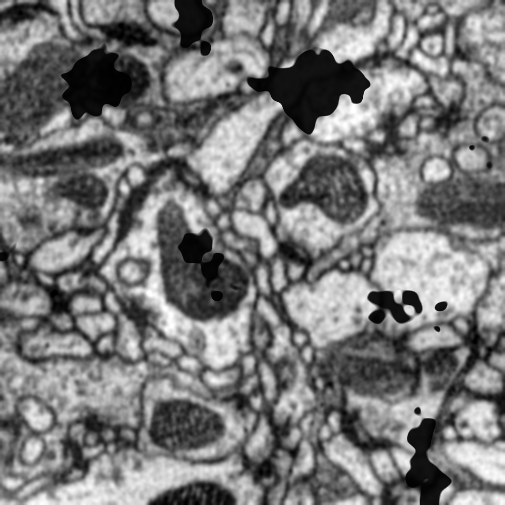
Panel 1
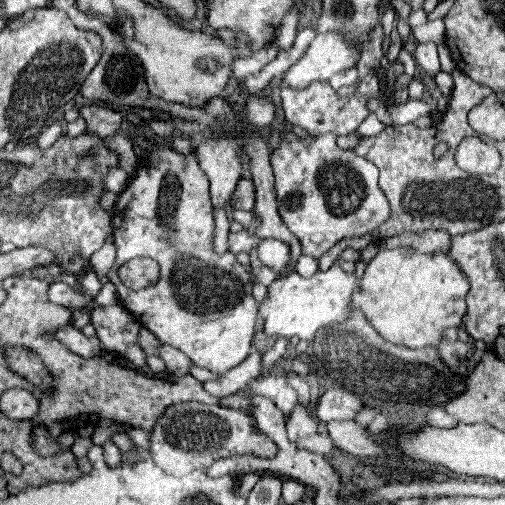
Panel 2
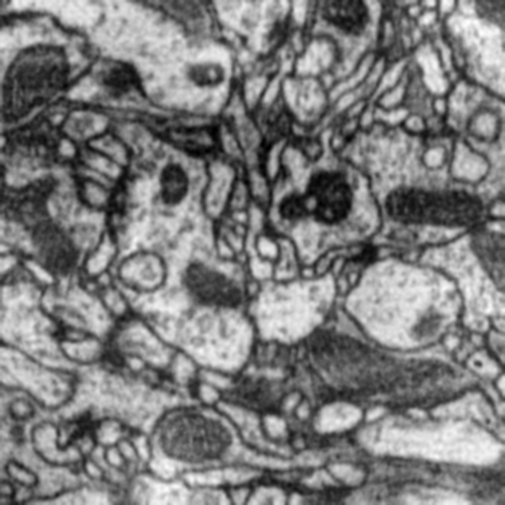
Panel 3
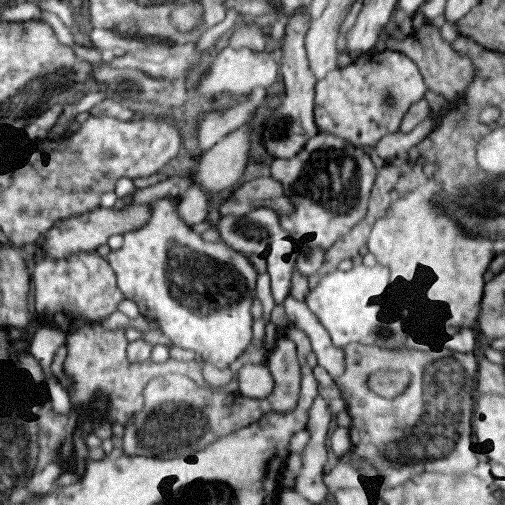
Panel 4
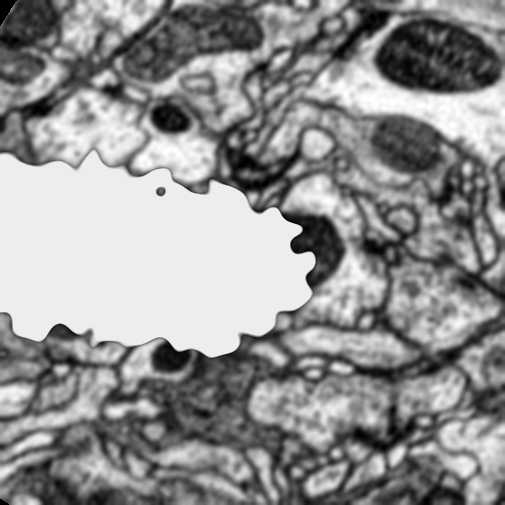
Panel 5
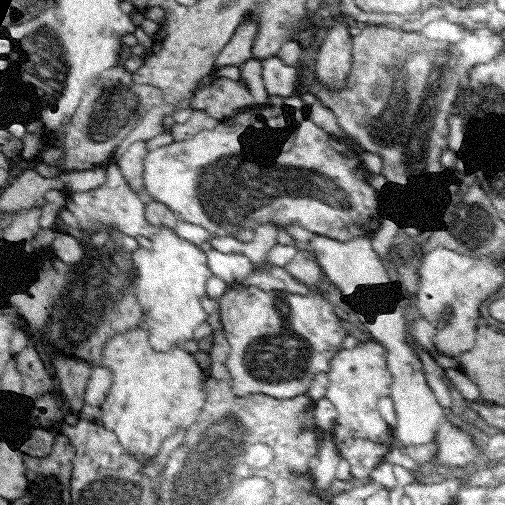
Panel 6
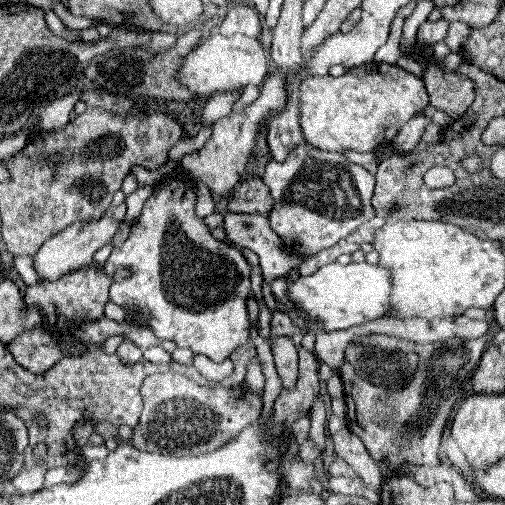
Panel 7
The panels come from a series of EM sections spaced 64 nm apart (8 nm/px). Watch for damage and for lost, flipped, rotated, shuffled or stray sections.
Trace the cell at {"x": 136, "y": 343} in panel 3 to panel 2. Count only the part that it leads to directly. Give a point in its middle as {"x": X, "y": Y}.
{"x": 150, "y": 344}

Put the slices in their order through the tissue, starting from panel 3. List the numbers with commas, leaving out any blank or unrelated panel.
3, 2, 6, 1, 7, 4, 5

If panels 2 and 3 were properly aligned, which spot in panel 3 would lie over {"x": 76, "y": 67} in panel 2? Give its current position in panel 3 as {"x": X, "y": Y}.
{"x": 64, "y": 71}

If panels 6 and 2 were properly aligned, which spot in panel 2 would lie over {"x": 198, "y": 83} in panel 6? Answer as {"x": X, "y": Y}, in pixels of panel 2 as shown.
{"x": 116, "y": 362}

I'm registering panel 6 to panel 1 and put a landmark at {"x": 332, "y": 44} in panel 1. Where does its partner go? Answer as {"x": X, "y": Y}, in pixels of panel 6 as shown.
{"x": 421, "y": 416}

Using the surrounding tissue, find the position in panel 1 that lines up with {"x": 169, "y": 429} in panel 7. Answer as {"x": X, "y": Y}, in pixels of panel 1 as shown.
{"x": 168, "y": 428}

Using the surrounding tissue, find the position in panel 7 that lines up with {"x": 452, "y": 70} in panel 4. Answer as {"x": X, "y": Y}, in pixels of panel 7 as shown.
{"x": 463, "y": 90}

